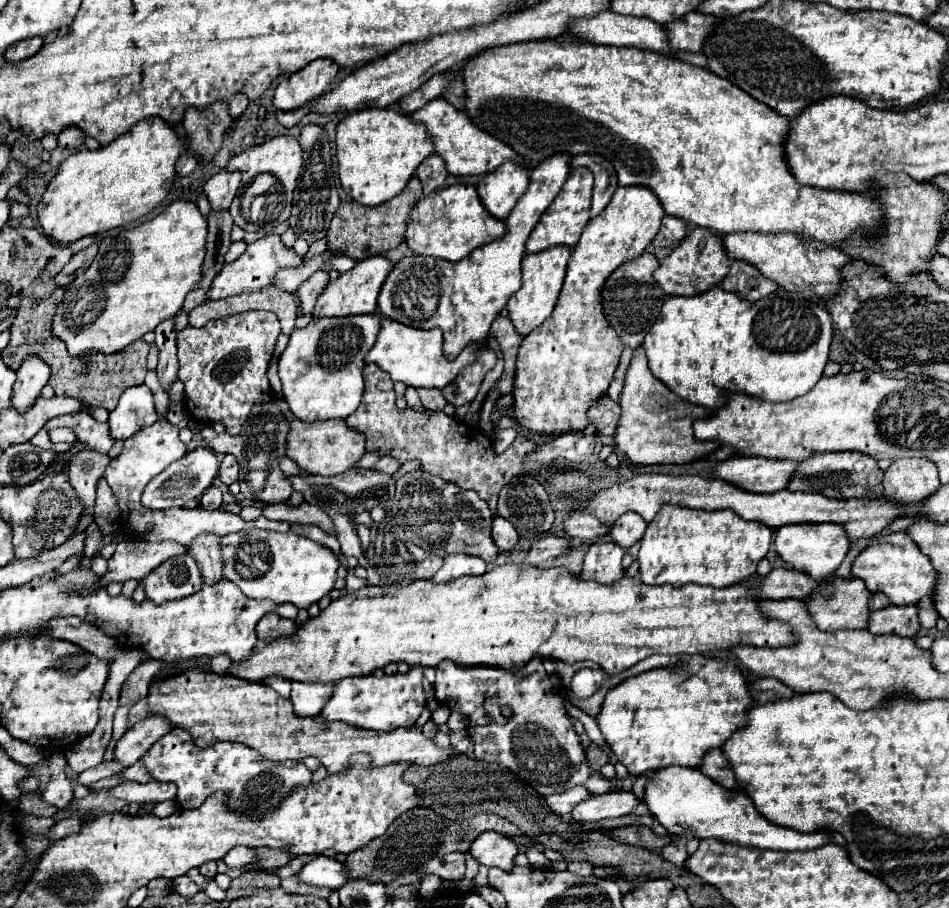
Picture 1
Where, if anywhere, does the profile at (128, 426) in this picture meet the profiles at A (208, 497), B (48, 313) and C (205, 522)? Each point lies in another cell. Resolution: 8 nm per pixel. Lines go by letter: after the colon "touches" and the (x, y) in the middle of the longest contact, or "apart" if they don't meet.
A: apart
B: touches (122, 393)
C: touches (141, 429)

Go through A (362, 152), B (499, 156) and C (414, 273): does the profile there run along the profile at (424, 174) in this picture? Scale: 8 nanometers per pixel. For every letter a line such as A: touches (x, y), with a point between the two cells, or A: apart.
A: touches (422, 162)
B: touches (443, 161)
C: apart

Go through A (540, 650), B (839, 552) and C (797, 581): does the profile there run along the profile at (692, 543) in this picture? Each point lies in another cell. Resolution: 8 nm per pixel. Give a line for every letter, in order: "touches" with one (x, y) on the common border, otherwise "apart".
A: touches (685, 584)
B: touches (773, 539)
C: touches (747, 578)

